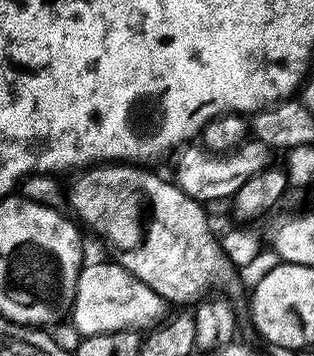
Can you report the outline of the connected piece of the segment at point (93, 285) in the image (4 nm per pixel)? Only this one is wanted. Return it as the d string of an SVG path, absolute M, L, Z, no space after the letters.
M85 263L78 274L76 293L72 299L70 324L80 332L81 337L107 332L130 332L151 330L169 315L168 301L154 294L146 282L134 278L130 270L121 264Z

